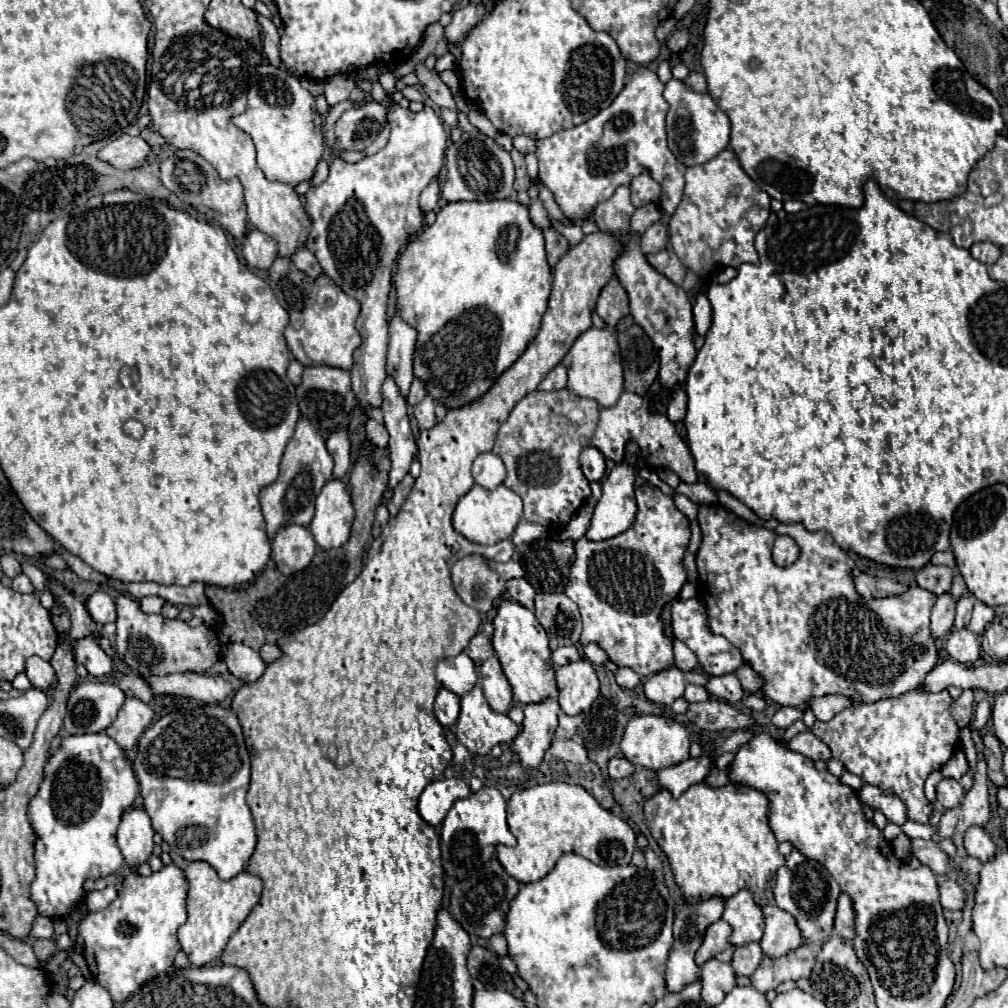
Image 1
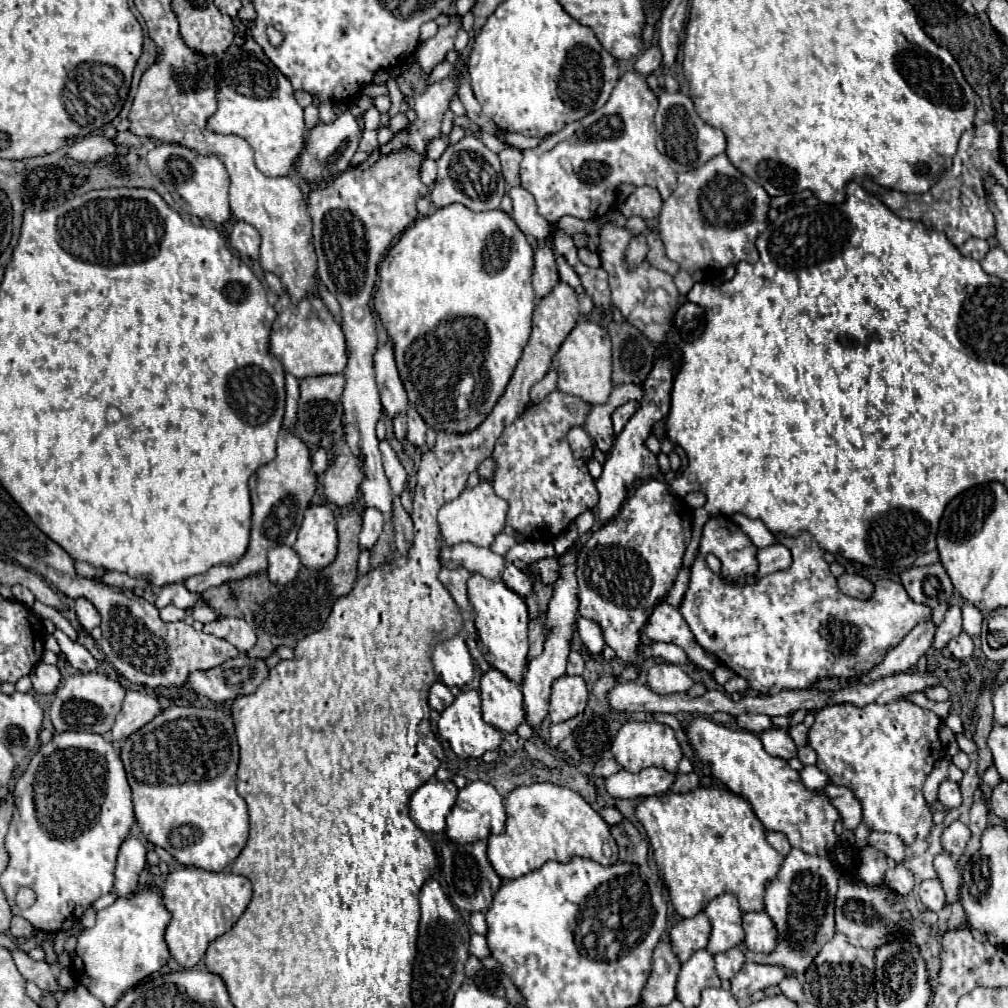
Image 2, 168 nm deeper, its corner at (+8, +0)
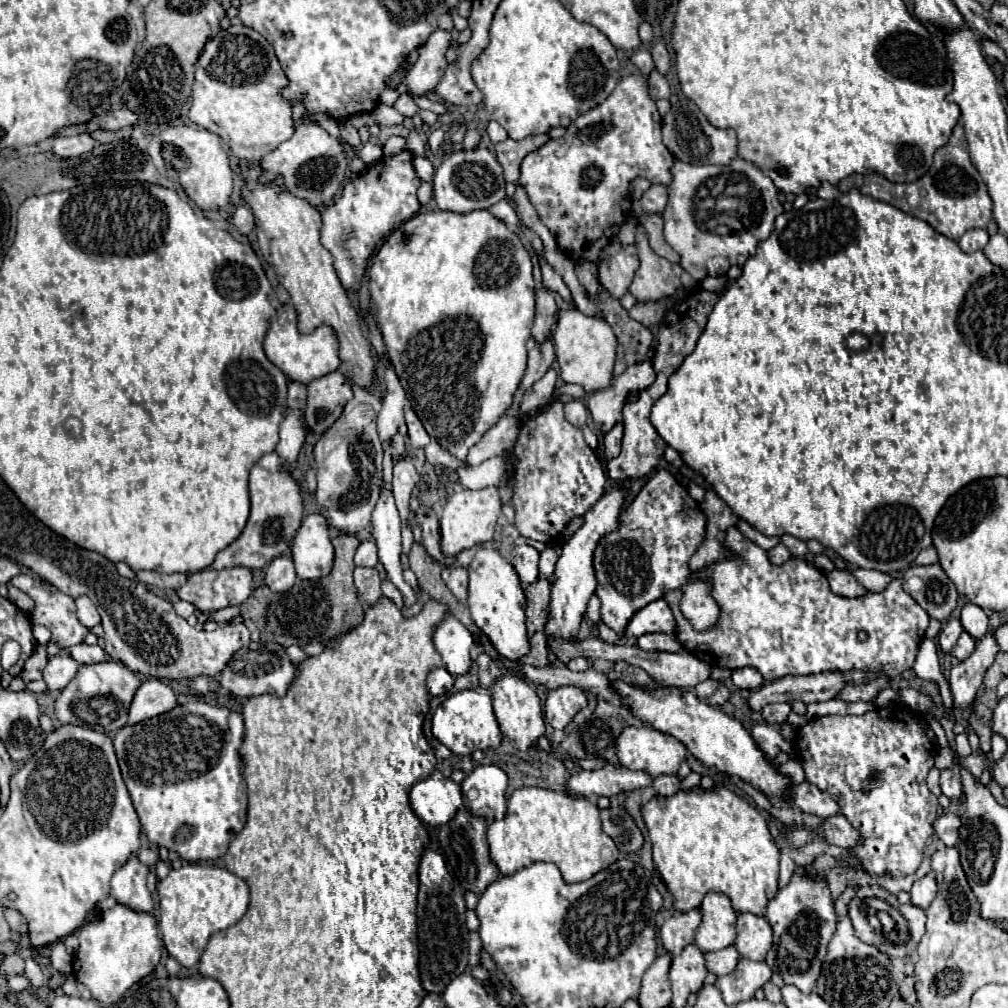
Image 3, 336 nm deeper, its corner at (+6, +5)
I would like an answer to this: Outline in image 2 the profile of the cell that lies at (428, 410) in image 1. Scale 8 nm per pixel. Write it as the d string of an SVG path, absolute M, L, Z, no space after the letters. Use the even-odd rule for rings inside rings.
M409 407L409 411L407 411L407 441L417 447L423 447L425 433L427 433L425 421L421 421L421 415L417 413L417 409Z

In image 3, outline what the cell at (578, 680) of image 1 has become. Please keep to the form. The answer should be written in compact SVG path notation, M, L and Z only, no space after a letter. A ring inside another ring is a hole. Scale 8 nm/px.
M561 686L551 690L545 700L545 718L555 730L563 730L573 716L587 706L587 698L583 690L575 686Z

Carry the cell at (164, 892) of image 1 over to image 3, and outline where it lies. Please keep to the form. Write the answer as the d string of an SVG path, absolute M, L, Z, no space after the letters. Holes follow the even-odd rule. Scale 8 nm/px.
M113 906L99 920L77 930L79 950L73 958L73 974L85 984L93 998L109 1006L117 1002L135 982L145 978L161 960L161 940L157 936L157 920L153 914L135 912L127 906Z

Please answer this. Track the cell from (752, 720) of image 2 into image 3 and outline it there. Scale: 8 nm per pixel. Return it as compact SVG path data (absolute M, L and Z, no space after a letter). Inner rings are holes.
M783 702L783 704L769 704L767 708L763 708L761 714L769 724L783 724L789 712L791 712L791 702Z

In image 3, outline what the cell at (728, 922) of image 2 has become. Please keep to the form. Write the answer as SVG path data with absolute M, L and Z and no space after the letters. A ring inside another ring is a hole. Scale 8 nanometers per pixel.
M709 892L701 906L701 924L695 932L695 946L701 952L715 952L735 942L735 920L737 914L725 894Z

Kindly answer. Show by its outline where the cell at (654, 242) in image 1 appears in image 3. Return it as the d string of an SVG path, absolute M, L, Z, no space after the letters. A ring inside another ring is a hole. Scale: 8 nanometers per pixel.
M611 242L601 252L599 282L611 298L619 300L621 296L627 294L637 268L639 268L637 248L635 246L619 246L617 242Z

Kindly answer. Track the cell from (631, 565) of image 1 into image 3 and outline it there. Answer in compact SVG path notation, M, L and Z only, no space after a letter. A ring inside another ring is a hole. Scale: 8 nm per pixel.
M655 472L621 514L619 530L607 534L595 550L595 576L599 580L595 594L601 600L601 620L623 636L627 622L639 608L663 598L669 590L681 588L683 616L695 630L711 630L719 620L721 608L711 596L709 580L693 580L695 572L689 568L689 558L705 540L705 526L707 516L687 494L687 488L679 484L671 472Z

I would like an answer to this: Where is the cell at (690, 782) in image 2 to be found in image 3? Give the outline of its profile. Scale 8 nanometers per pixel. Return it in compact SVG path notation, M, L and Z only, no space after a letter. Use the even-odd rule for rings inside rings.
M657 776L657 778L653 778L651 786L661 796L673 796L679 790L679 784L681 784L681 780L677 776Z

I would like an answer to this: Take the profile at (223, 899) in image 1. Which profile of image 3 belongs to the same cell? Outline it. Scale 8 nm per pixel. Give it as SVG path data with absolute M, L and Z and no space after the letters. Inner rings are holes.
M185 862L158 883L157 892L161 912L158 930L163 936L163 944L169 956L185 968L197 964L211 934L233 926L247 912L249 904L249 888L245 880L225 868L209 864Z

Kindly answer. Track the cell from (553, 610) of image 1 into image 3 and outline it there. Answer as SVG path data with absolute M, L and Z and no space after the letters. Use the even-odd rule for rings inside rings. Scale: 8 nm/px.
M537 632L531 638L531 650L527 656L521 658L521 662L525 664L533 664L533 666L549 666L549 656L547 656L547 638L543 632Z

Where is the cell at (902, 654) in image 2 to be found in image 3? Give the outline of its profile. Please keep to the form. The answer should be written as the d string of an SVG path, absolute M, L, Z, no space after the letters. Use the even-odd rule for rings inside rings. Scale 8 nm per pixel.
M829 672L829 674L813 674L813 676L785 676L775 682L763 684L759 690L751 692L747 706L753 712L761 712L765 704L773 702L789 702L789 700L803 700L803 702L821 702L831 700L841 692L845 682L863 682L867 680L867 672Z

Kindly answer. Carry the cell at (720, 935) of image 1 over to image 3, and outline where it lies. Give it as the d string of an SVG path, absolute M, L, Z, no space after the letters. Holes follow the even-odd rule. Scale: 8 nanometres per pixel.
M689 910L689 912L679 912L663 922L659 928L661 944L669 954L679 954L687 944L693 942L695 930L699 928L699 910Z

